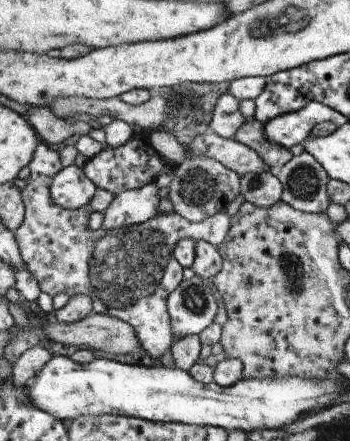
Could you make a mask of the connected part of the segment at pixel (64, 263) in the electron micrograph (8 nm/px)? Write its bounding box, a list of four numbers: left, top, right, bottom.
[16,142,232,360]

